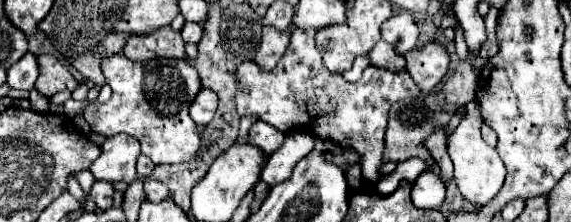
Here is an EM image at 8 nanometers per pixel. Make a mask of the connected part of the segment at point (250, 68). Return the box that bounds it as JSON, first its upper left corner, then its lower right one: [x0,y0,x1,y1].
[236,29,420,183]

